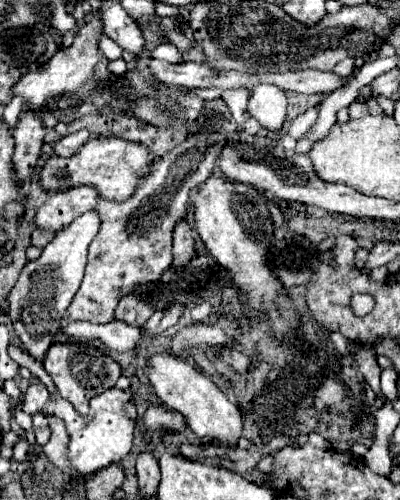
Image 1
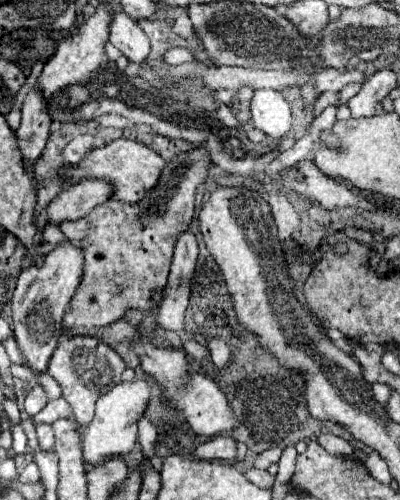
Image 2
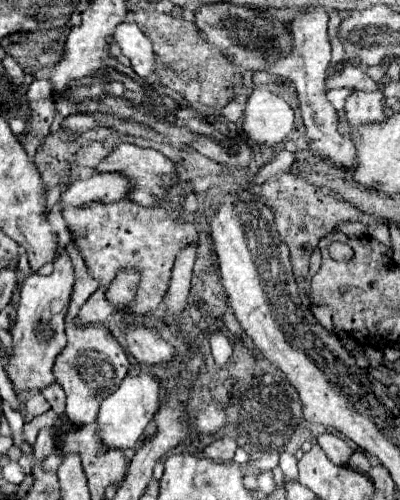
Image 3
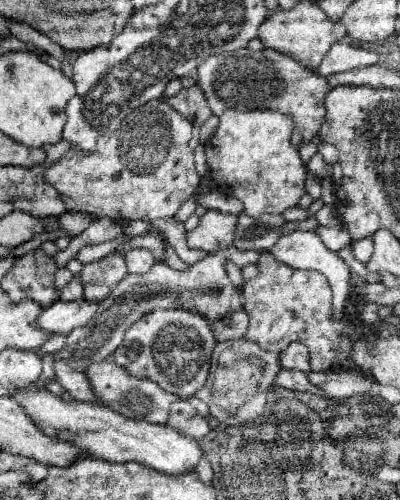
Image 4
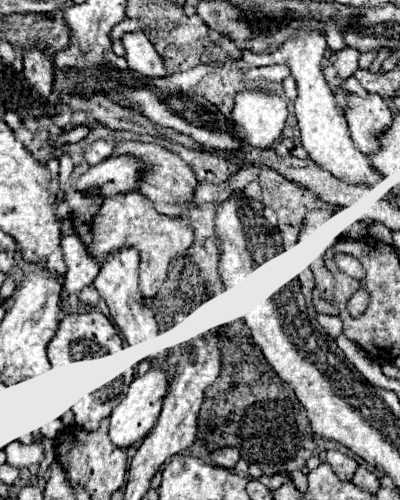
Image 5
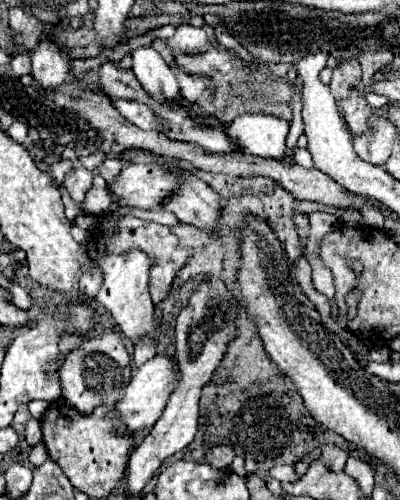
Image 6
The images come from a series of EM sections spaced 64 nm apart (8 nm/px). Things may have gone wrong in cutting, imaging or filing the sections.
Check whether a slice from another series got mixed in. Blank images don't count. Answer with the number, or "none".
4

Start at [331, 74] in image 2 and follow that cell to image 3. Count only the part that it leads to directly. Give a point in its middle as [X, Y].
[352, 77]

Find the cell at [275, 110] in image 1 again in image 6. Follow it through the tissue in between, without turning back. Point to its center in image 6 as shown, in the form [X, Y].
[266, 136]

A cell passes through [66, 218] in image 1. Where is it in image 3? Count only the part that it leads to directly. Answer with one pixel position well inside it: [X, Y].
[112, 188]

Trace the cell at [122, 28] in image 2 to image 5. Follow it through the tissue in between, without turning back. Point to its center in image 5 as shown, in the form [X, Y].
[142, 57]

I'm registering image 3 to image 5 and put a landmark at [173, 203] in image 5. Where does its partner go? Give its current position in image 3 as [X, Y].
[180, 216]

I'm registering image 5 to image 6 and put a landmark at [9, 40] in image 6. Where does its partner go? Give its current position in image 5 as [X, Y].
[0, 23]

